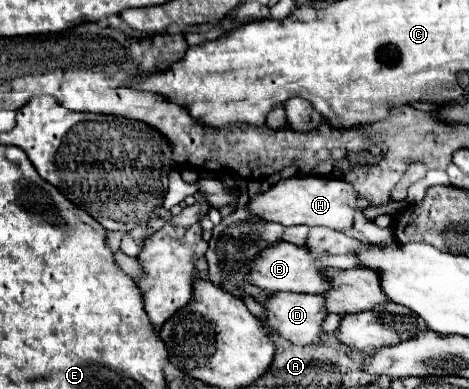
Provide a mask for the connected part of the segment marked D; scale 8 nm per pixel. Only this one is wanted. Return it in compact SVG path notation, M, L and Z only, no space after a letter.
M267 294L263 302L265 320L263 326L267 326L273 334L279 334L281 338L293 342L293 344L317 344L321 340L321 322L327 316L325 312L325 300L321 294Z

